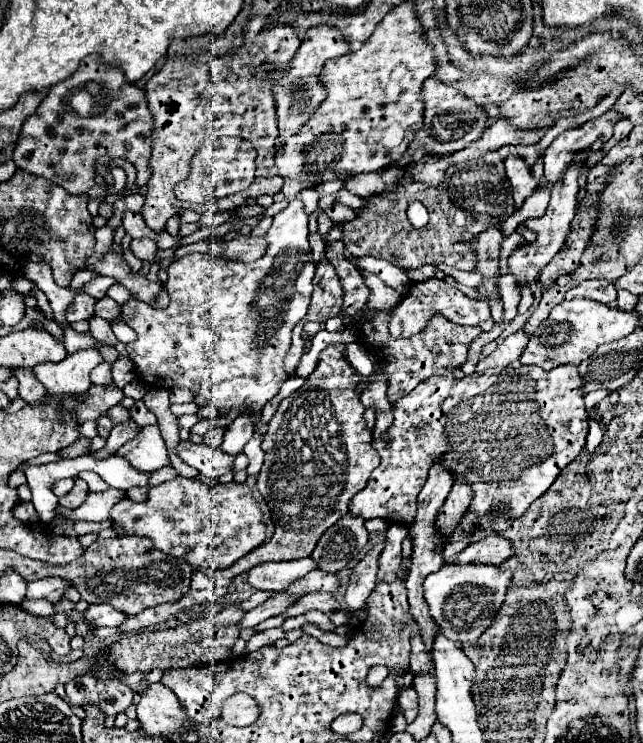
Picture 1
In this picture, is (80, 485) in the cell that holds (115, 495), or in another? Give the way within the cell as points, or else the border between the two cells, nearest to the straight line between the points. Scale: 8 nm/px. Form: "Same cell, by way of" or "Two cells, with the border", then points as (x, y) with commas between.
Two cells, with the border (58, 506), (70, 510), (78, 509), (81, 505), (83, 505), (85, 499), (87, 498), (87, 495), (90, 494), (90, 492)

